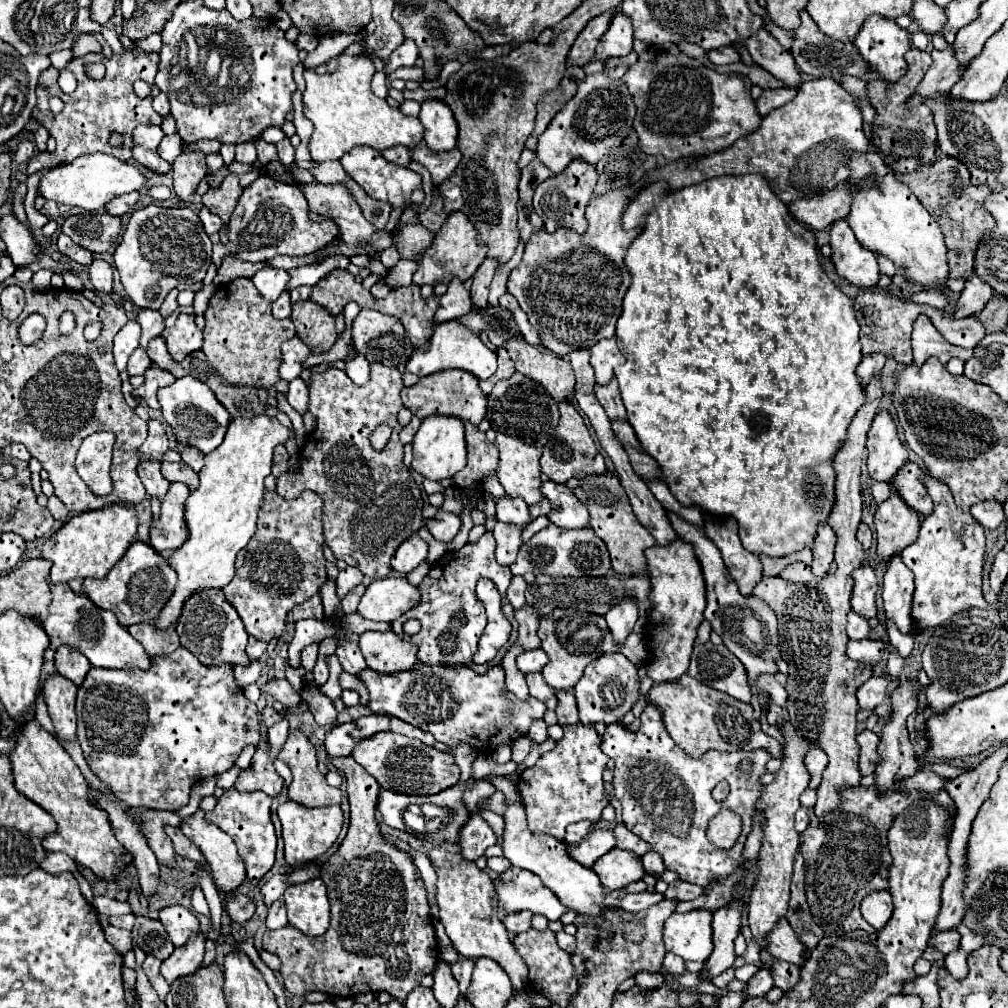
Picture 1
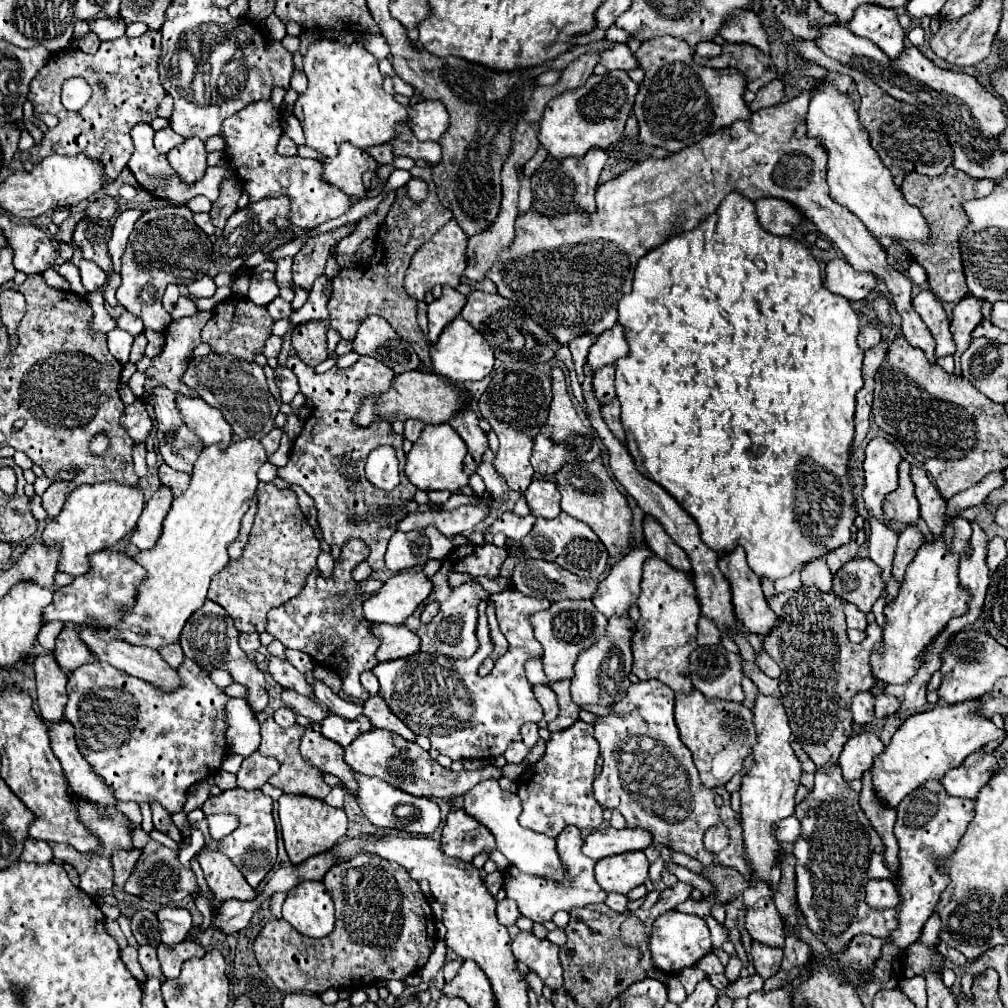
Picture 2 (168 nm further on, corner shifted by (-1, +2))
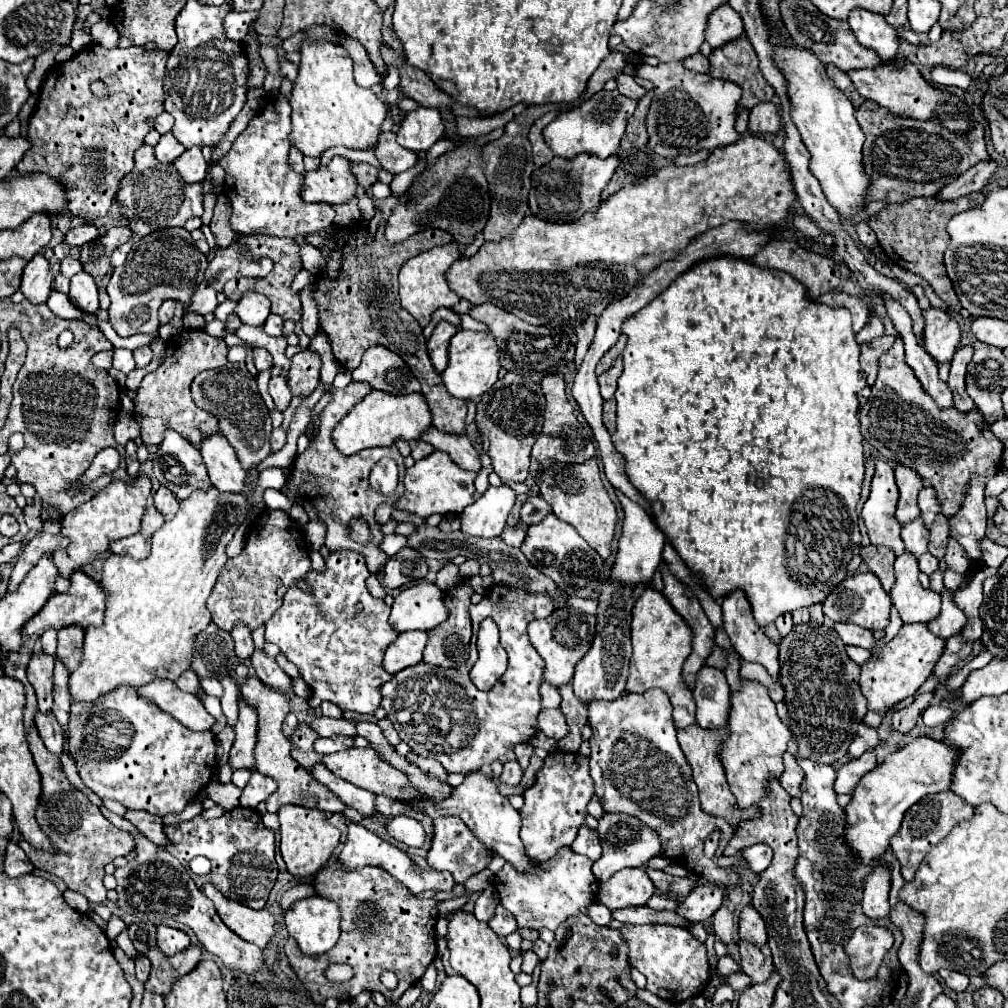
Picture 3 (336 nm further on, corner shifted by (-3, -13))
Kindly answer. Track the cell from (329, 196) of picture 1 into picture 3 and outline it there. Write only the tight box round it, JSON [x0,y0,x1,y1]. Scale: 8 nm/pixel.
[219,93,335,237]

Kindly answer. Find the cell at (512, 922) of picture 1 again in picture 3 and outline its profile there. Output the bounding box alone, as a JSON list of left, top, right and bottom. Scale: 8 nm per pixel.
[489,905,517,937]

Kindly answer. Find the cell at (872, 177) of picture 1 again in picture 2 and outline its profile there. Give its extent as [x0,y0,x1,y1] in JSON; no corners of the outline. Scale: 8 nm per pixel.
[807,86,929,242]

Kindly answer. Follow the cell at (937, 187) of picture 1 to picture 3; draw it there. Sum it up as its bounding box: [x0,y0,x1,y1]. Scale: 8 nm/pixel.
[867,193,983,311]

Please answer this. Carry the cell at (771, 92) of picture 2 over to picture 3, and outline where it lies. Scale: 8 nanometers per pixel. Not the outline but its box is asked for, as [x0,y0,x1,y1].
[749,103,781,135]

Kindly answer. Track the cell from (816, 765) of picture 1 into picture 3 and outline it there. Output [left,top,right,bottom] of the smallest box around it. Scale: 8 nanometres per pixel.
[779,751,805,797]

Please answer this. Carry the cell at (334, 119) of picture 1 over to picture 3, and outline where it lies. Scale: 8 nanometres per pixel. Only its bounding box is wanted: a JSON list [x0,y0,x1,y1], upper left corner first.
[289,39,387,157]

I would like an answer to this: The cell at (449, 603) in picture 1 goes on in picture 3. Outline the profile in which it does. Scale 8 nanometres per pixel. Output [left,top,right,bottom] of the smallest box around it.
[423,579,473,669]

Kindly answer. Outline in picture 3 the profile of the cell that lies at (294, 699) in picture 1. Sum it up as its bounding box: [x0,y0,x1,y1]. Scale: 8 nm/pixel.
[311,717,357,737]

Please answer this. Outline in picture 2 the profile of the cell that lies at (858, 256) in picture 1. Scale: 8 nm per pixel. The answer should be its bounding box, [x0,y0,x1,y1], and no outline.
[825,256,877,300]

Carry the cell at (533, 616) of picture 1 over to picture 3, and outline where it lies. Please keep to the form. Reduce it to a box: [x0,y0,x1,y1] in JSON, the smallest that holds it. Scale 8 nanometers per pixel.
[381,585,555,773]

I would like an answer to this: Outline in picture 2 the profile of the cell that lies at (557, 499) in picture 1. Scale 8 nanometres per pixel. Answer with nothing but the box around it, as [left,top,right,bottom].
[523,480,561,520]

